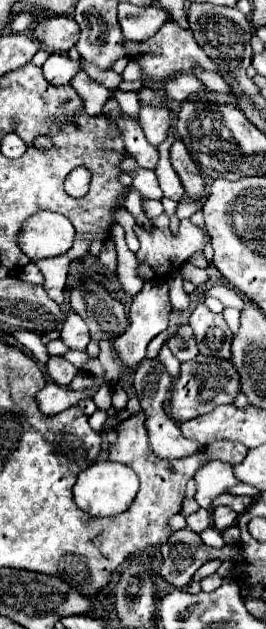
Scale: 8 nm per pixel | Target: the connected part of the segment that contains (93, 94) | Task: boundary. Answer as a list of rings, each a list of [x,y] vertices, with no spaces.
[[[78,72],[72,82],[74,90],[80,94],[80,98],[84,100],[84,106],[86,106],[86,112],[90,116],[98,116],[106,104],[106,100],[110,98],[110,92],[104,88],[104,86],[98,86],[94,80],[88,78],[86,72]]]

